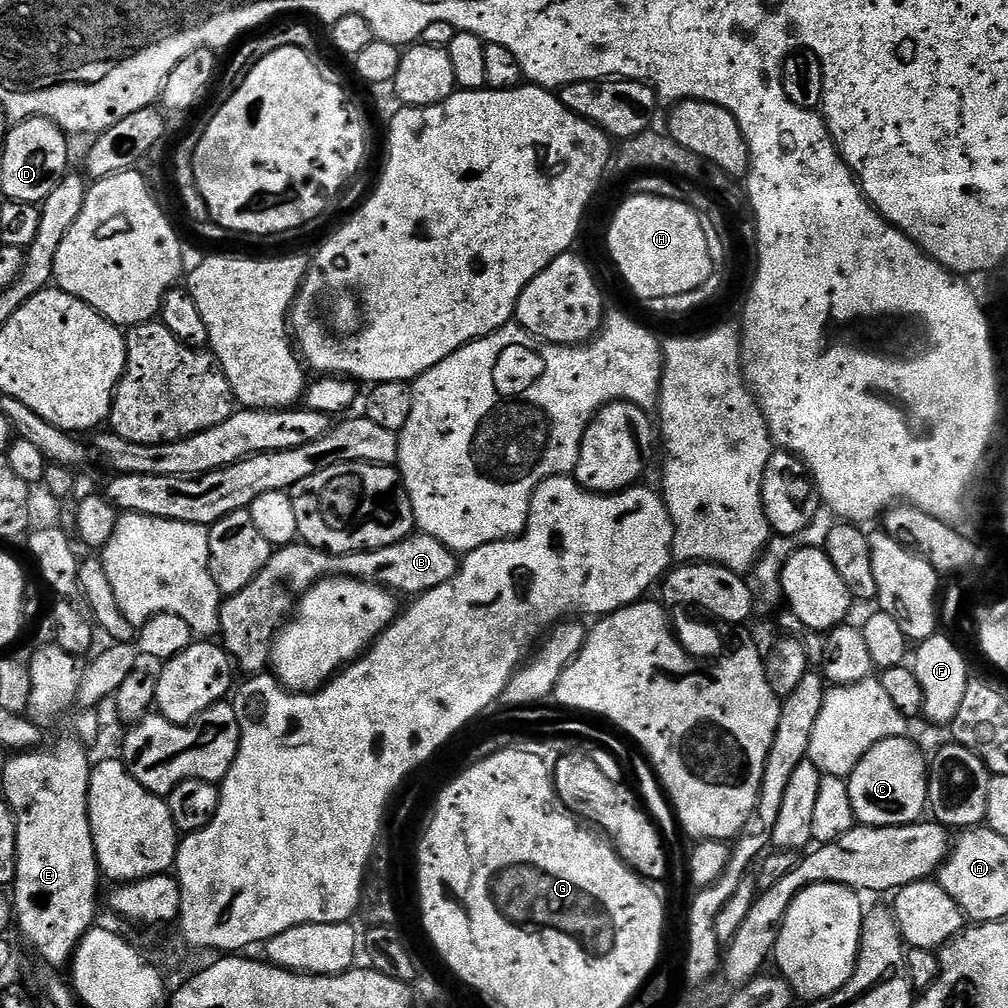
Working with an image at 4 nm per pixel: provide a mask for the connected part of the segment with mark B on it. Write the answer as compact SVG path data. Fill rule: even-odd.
M413 534L407 536L402 542L379 548L373 552L351 552L349 556L333 556L331 552L322 552L319 548L311 548L303 542L293 542L273 551L266 566L257 576L233 596L227 597L218 609L218 636L222 647L232 657L235 667L244 671L244 674L260 674L269 667L272 659L272 641L282 625L293 615L294 609L299 605L301 596L312 589L312 585L319 580L330 576L351 576L354 580L366 580L370 584L378 584L381 588L388 589L393 594L405 592L408 598L415 598L421 592L429 592L442 586L458 571L457 553L451 552L438 538Z

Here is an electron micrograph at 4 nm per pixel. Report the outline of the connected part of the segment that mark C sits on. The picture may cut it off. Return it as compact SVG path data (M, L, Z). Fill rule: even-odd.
M904 736L878 742L847 777L850 806L854 806L857 821L870 828L917 823L928 808L929 767L929 761L926 756L924 760L919 746L911 744Z

